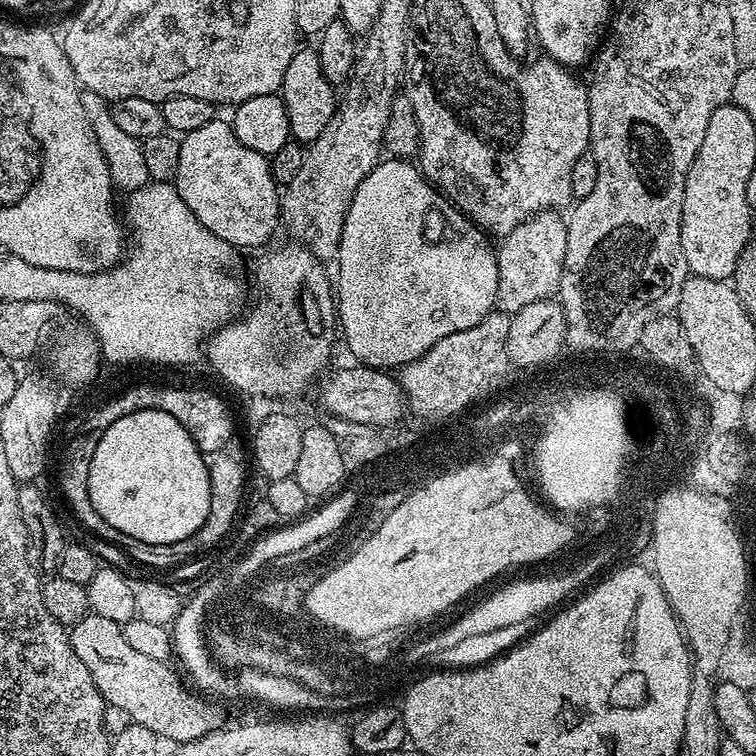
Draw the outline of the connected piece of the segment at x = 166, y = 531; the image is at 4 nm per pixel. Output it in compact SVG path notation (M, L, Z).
M147 408L118 418L102 432L90 462L89 496L94 510L115 530L157 546L176 544L179 540L191 541L206 522L210 494L206 462L202 462L198 446L178 418L170 418L170 414L162 410Z

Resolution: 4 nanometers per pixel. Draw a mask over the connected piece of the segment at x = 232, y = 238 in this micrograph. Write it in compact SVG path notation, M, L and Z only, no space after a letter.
M223 118L206 122L206 126L198 130L183 133L180 146L174 185L178 195L194 212L198 221L206 226L206 230L210 230L210 234L218 234L218 238L233 244L238 250L260 247L263 249L263 244L275 234L276 227L281 227L282 224L282 196L278 191L276 179L272 176L269 157L258 154L258 150L250 150L250 146L242 146L231 123Z

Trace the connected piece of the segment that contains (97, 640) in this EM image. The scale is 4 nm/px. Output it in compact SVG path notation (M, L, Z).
M89 614L71 626L70 639L74 654L82 658L82 666L90 670L94 686L102 694L105 704L113 704L130 714L133 724L154 730L157 737L176 740L177 745L202 738L225 727L224 712L199 691L191 692L171 668L171 663L149 658L128 645L124 629L110 618Z

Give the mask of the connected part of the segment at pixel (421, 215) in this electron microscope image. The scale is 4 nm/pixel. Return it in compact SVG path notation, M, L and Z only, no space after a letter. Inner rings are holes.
M384 158L377 164L358 186L354 198L350 202L350 210L346 214L346 222L342 226L340 239L340 273L334 276L334 295L338 305L338 328L342 340L348 343L352 351L353 361L365 368L381 370L399 370L404 365L414 362L422 354L426 354L434 346L434 342L442 342L446 334L458 334L462 330L470 330L470 326L478 326L482 318L497 307L498 301L498 266L493 245L488 245L489 237L477 225L473 224L447 196L441 194L424 179L424 173L415 163L404 158Z

